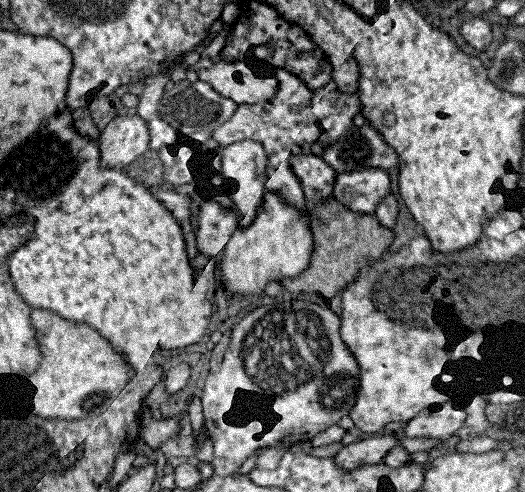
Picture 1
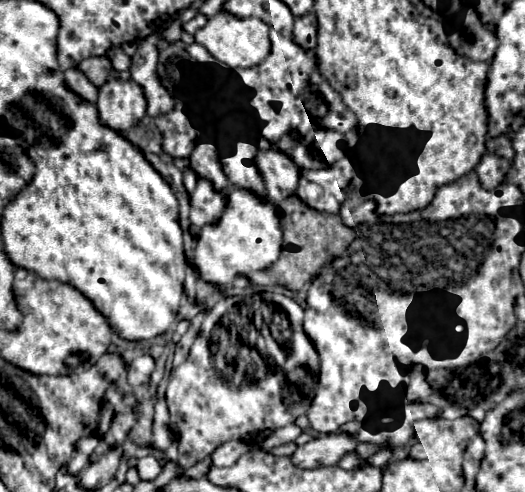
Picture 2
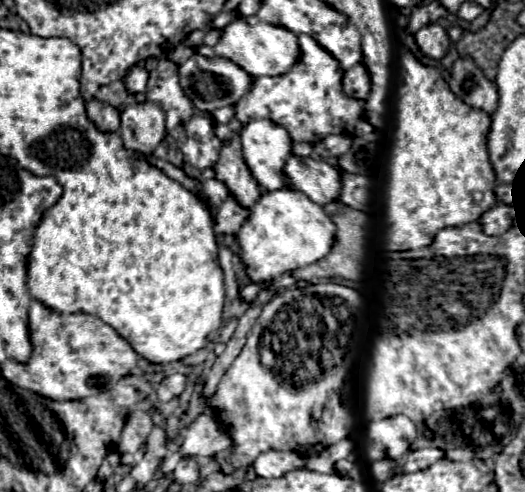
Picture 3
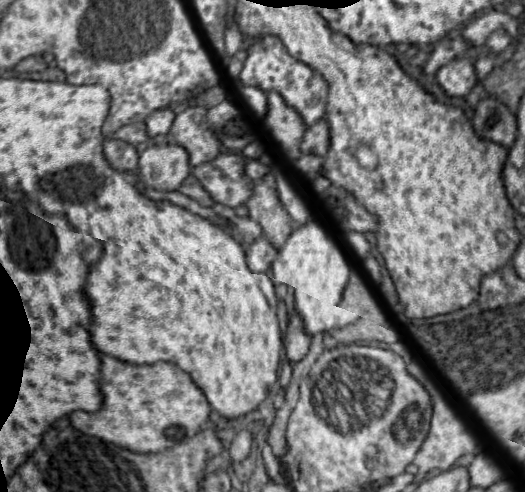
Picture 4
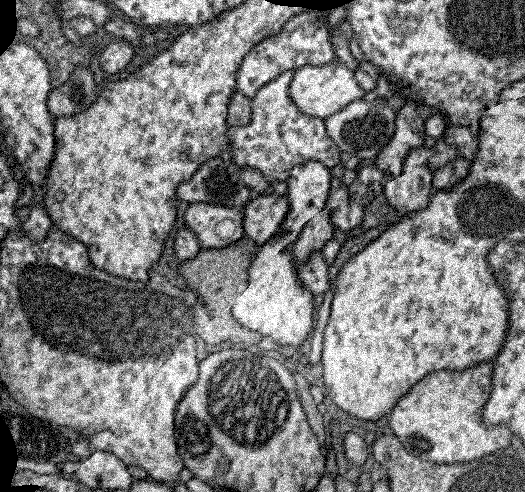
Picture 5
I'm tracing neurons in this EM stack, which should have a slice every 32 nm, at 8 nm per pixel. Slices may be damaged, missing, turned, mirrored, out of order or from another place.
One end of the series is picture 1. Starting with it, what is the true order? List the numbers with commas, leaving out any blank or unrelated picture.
1, 2, 5, 3, 4

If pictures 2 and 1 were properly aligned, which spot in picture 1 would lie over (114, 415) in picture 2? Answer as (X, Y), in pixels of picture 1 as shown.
(150, 426)

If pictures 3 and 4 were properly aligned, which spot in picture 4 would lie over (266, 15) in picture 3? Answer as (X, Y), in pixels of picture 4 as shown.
(245, 76)

